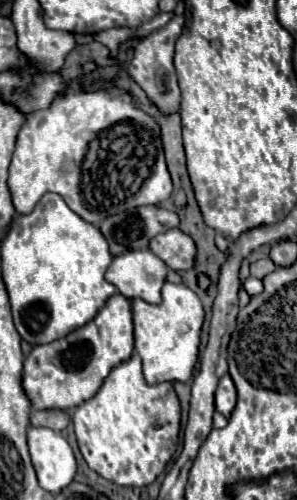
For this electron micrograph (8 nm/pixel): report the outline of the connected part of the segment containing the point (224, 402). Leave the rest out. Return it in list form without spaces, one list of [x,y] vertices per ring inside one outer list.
[[[225,374],[219,380],[219,388],[215,392],[215,410],[221,412],[225,418],[231,416],[231,410],[235,408],[237,402],[237,394],[235,394],[235,384],[231,382],[231,376]]]

